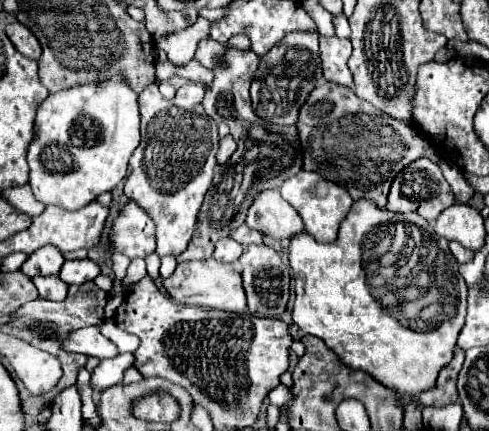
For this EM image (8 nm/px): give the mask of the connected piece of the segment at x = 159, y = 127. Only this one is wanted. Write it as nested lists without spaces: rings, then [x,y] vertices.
[[[155,83],[137,95],[141,143],[129,161],[131,175],[123,191],[129,201],[137,203],[153,219],[159,257],[179,255],[187,249],[203,197],[215,175],[215,153],[219,147],[217,123],[203,109],[203,95],[205,85],[201,83],[183,85],[173,99],[163,99]]]

